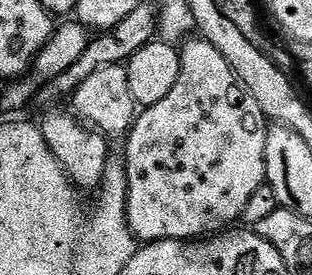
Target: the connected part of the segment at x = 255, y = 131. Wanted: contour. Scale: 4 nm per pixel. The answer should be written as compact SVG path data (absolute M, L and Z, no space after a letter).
M190 39L181 46L180 52L182 58L180 59L179 74L176 75L176 85L172 87L172 91L168 91L168 95L164 95L164 99L160 99L160 103L145 106L135 116L134 123L130 126L128 136L125 138L125 140L127 139L126 158L124 158L126 167L126 219L128 227L133 231L135 238L142 243L188 241L223 232L241 218L248 199L256 193L266 179L264 147L266 146L268 118L265 111L260 107L260 103L256 103L253 95L242 88L238 78L234 76L232 67L224 59L224 55L220 55L220 51L216 51L216 47L212 47L212 43L201 39Z

